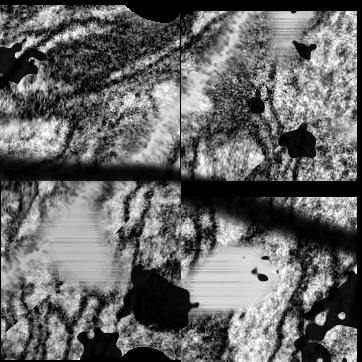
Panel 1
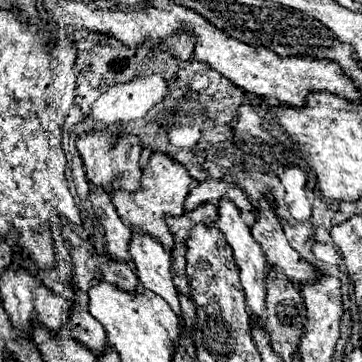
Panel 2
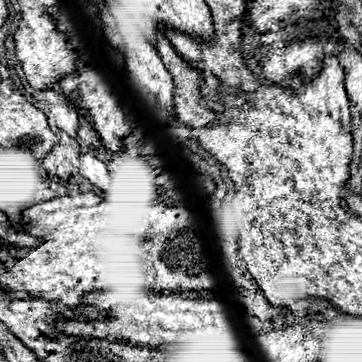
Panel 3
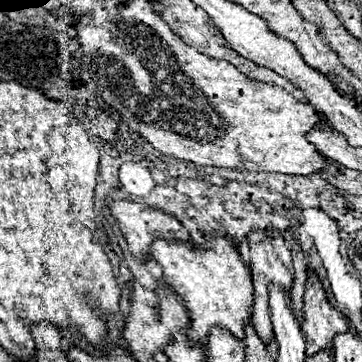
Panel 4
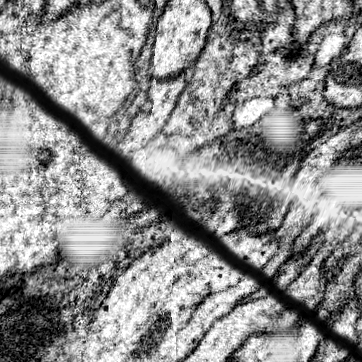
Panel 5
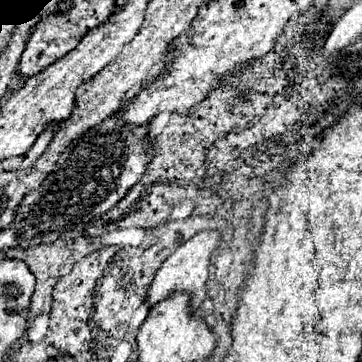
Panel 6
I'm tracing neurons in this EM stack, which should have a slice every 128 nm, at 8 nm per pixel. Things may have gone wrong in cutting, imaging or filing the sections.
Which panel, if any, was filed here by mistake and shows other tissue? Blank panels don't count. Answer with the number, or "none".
none

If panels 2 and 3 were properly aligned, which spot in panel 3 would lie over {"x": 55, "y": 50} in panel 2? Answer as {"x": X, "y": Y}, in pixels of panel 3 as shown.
{"x": 297, "y": 307}

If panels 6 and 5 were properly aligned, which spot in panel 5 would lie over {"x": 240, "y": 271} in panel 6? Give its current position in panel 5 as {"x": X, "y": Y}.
{"x": 109, "y": 126}

